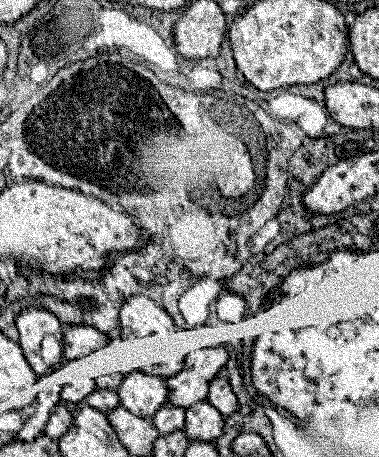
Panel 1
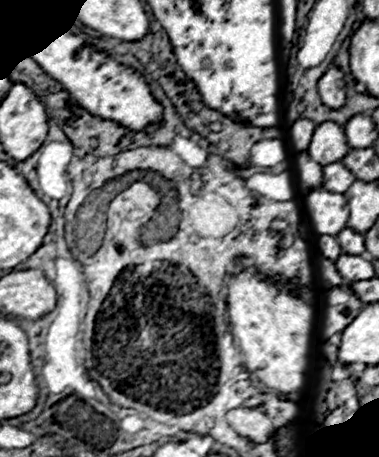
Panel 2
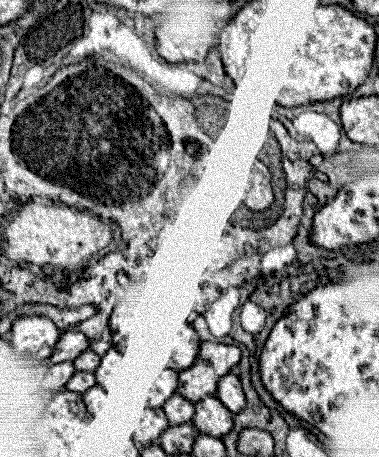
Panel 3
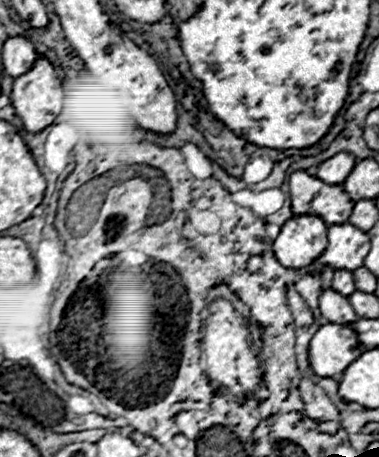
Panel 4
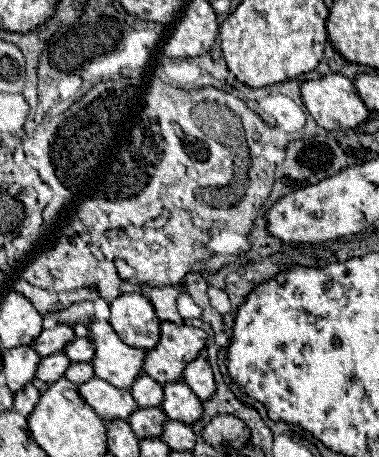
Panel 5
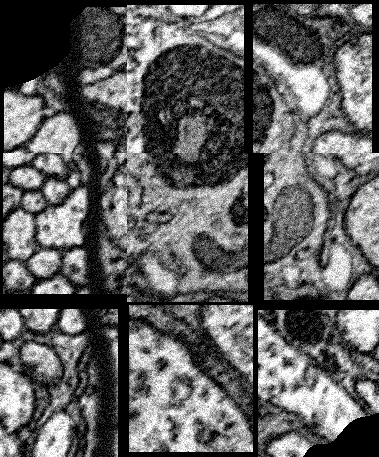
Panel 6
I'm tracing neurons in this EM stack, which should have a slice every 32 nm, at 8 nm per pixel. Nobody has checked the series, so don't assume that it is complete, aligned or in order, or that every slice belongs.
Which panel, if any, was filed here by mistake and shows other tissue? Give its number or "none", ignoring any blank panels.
none

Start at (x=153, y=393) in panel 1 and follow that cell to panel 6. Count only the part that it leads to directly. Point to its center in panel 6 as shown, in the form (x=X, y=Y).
(x=58, y=227)

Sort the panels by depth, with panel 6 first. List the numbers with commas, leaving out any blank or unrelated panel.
6, 5, 4, 3, 2, 1

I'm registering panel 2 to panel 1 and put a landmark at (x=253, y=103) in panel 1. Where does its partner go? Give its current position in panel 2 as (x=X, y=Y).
(x=67, y=214)

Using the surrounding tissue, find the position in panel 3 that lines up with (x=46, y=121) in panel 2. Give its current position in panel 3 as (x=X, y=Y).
(x=362, y=143)

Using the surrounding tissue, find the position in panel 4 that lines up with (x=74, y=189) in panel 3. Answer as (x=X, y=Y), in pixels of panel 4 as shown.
(x=181, y=335)

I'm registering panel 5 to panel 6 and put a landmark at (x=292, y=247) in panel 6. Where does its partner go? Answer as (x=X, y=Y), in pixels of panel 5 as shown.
(x=244, y=140)

